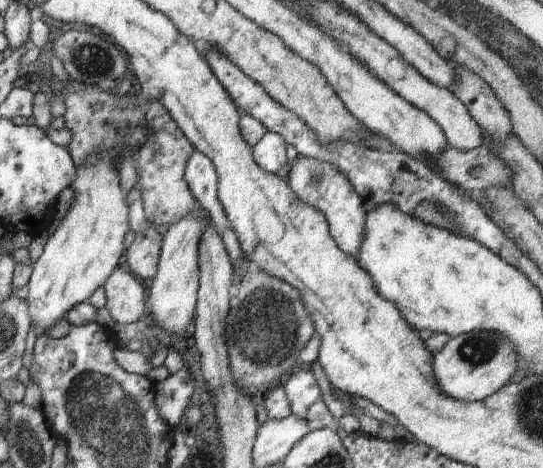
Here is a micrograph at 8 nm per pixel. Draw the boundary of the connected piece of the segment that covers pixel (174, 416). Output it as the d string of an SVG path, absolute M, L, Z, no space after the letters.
M183 367L162 383L155 384L155 401L158 413L170 426L184 422L187 402L194 392L194 380L189 369Z

